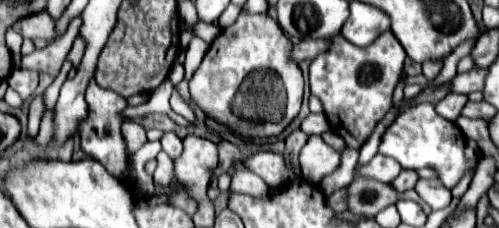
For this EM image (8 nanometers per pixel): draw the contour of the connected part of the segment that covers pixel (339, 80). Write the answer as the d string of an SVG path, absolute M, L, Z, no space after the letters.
M390 30L382 32L376 42L364 48L358 48L336 34L330 38L328 50L312 60L312 94L322 100L332 130L344 138L346 146L360 148L374 126L392 108L392 92L402 76L404 60L406 52Z

